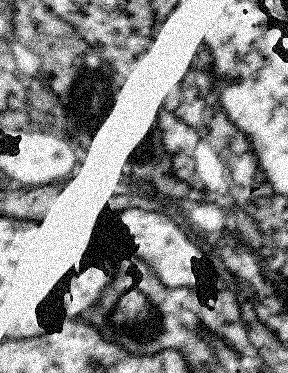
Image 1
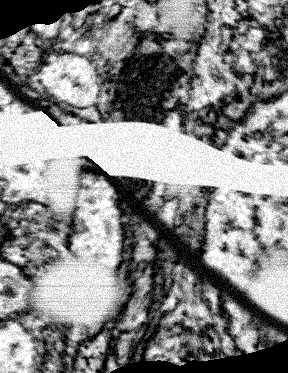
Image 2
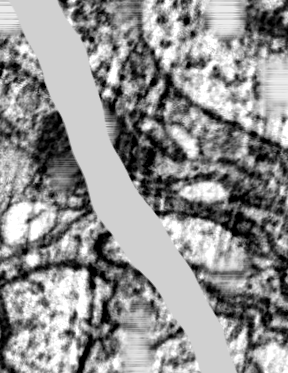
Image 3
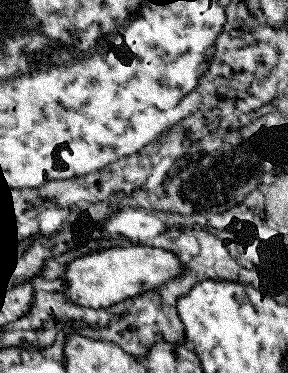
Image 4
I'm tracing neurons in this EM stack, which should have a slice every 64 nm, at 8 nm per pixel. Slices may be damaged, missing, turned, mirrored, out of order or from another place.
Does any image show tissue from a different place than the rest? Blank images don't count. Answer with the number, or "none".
none

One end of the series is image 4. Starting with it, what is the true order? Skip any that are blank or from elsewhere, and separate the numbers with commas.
4, 3, 2, 1

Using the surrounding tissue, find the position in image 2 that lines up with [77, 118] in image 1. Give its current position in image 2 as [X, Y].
[125, 76]

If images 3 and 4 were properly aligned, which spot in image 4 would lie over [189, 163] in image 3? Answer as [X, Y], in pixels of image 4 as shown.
[149, 196]

